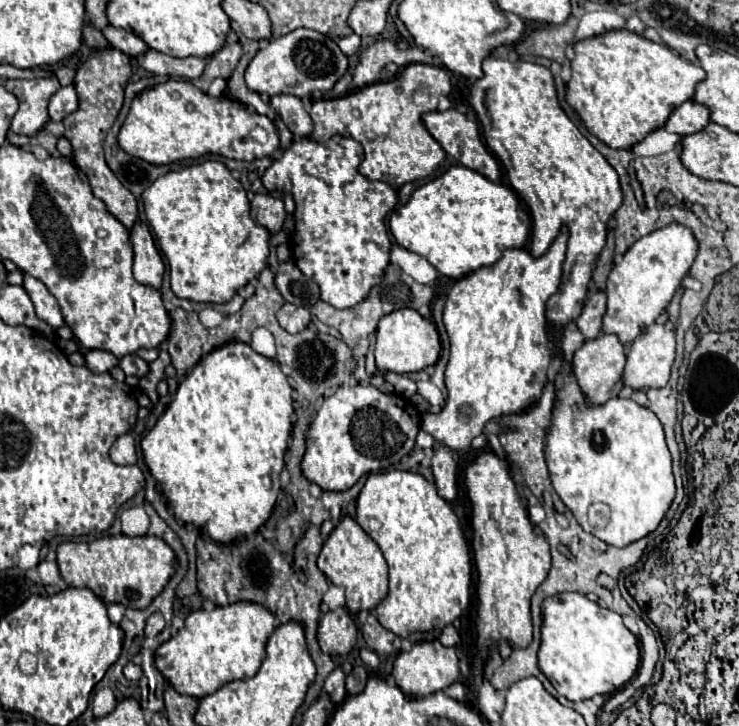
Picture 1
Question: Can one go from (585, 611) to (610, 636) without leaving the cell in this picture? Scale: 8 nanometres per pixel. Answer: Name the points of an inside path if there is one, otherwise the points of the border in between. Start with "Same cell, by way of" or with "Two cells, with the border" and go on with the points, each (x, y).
Same cell, by way of (598, 624)

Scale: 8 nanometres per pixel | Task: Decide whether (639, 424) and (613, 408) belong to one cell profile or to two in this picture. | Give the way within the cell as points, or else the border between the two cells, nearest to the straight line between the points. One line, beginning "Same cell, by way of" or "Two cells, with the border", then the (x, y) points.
Same cell, by way of (625, 418)

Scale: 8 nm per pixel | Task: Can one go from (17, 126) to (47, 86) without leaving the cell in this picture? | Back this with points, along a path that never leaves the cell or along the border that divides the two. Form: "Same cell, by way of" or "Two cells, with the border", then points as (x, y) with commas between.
Same cell, by way of (17, 122), (27, 115)

